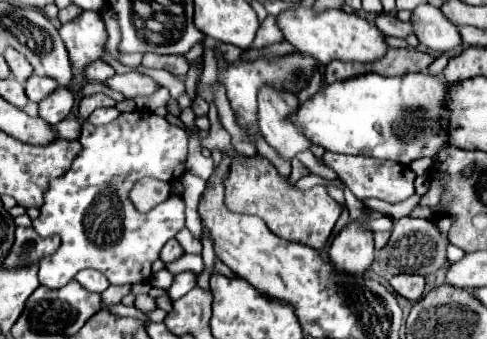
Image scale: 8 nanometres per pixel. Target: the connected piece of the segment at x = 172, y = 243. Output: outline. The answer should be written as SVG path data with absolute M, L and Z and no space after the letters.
M170 239L164 247L162 247L162 251L160 251L160 259L164 261L164 263L172 263L172 261L176 261L176 259L180 259L184 255L184 251L182 251L182 247L180 247L180 243L176 241L176 239Z

